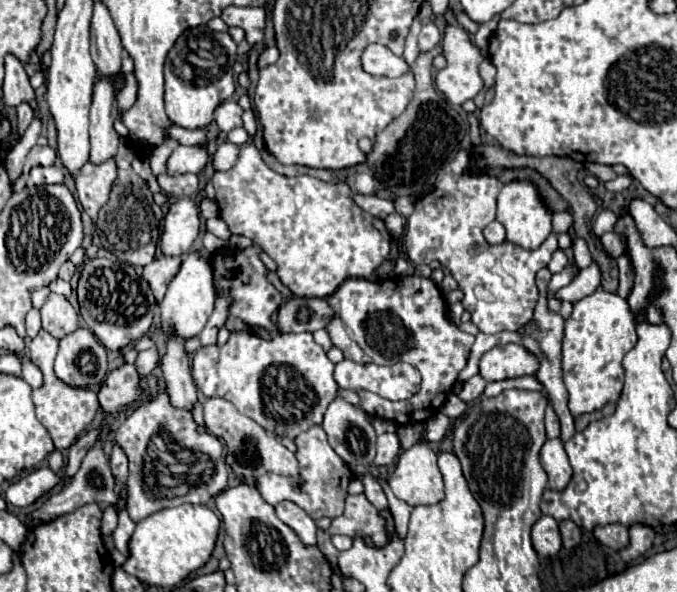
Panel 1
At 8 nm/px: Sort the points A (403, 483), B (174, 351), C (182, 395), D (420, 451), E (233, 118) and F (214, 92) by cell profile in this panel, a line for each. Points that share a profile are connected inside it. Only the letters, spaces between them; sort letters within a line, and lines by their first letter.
A D
B C
E
F

